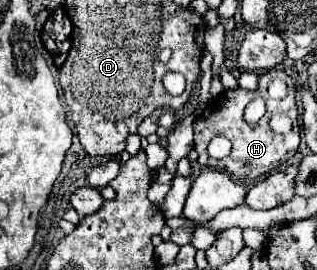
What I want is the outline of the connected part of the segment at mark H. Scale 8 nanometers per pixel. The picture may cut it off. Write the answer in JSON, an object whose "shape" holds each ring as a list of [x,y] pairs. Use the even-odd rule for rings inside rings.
{"shape":[[[271,69],[259,77],[259,89],[257,91],[245,91],[245,89],[235,89],[235,91],[225,91],[219,97],[211,99],[207,109],[203,111],[203,121],[201,115],[195,119],[195,151],[199,153],[199,165],[201,167],[211,167],[217,171],[225,171],[235,179],[257,179],[265,173],[275,171],[281,167],[289,157],[297,153],[299,147],[299,125],[297,125],[297,105],[295,105],[295,85],[293,79],[279,69]],[[271,79],[283,79],[289,85],[289,95],[283,101],[275,101],[267,95],[267,85]],[[255,97],[263,97],[267,105],[267,113],[257,121],[257,123],[245,123],[243,121],[243,111],[245,105],[251,103]],[[213,135],[223,135],[233,143],[233,151],[229,157],[217,161],[207,155],[207,143],[213,139]]]}

